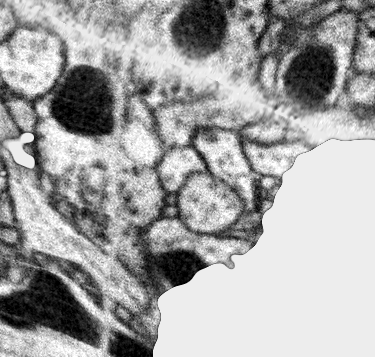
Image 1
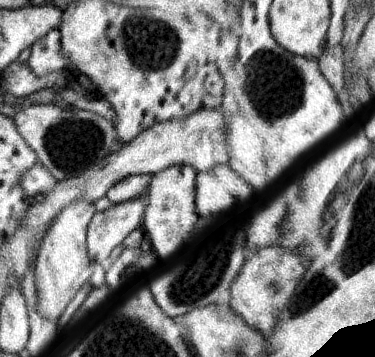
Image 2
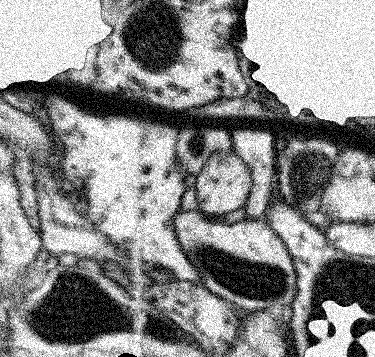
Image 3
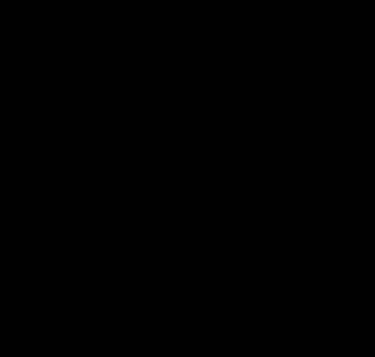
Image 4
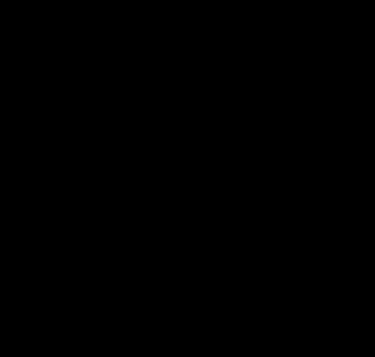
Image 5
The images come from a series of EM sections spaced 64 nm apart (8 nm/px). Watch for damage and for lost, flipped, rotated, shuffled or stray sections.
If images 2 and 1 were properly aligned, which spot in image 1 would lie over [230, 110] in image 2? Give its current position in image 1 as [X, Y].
[134, 111]

